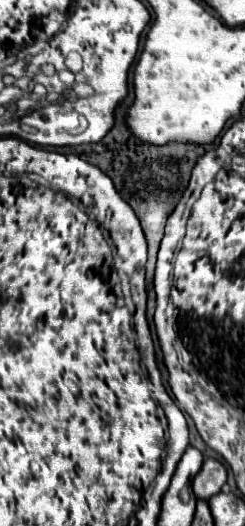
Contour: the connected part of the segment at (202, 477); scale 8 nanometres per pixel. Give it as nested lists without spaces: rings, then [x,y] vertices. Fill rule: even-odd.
[[[206,458],[202,470],[192,480],[192,490],[198,498],[208,500],[222,490],[222,486],[226,484],[226,478],[228,478],[226,466],[216,458]]]

